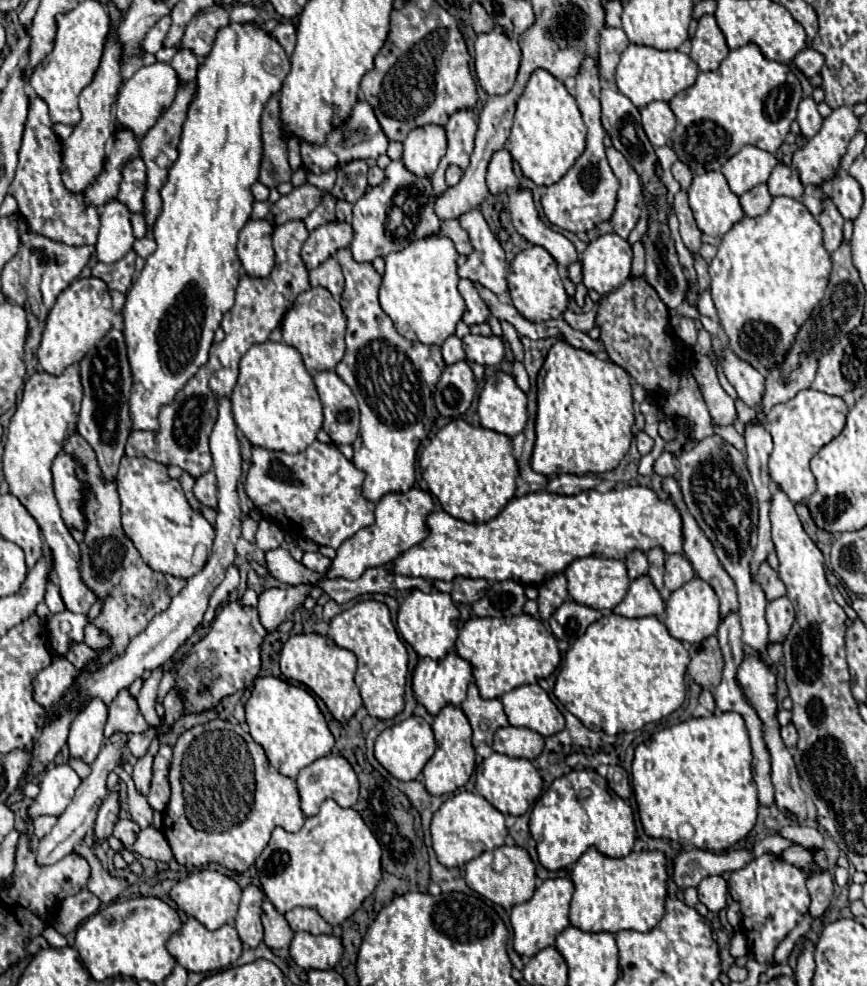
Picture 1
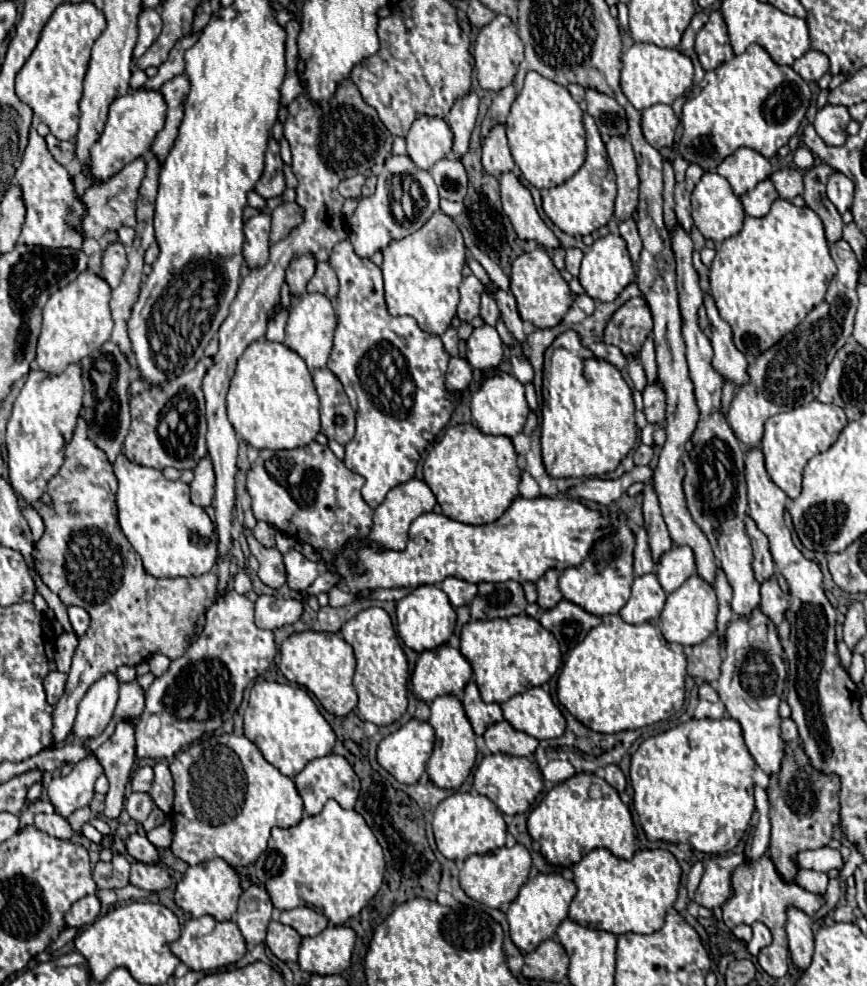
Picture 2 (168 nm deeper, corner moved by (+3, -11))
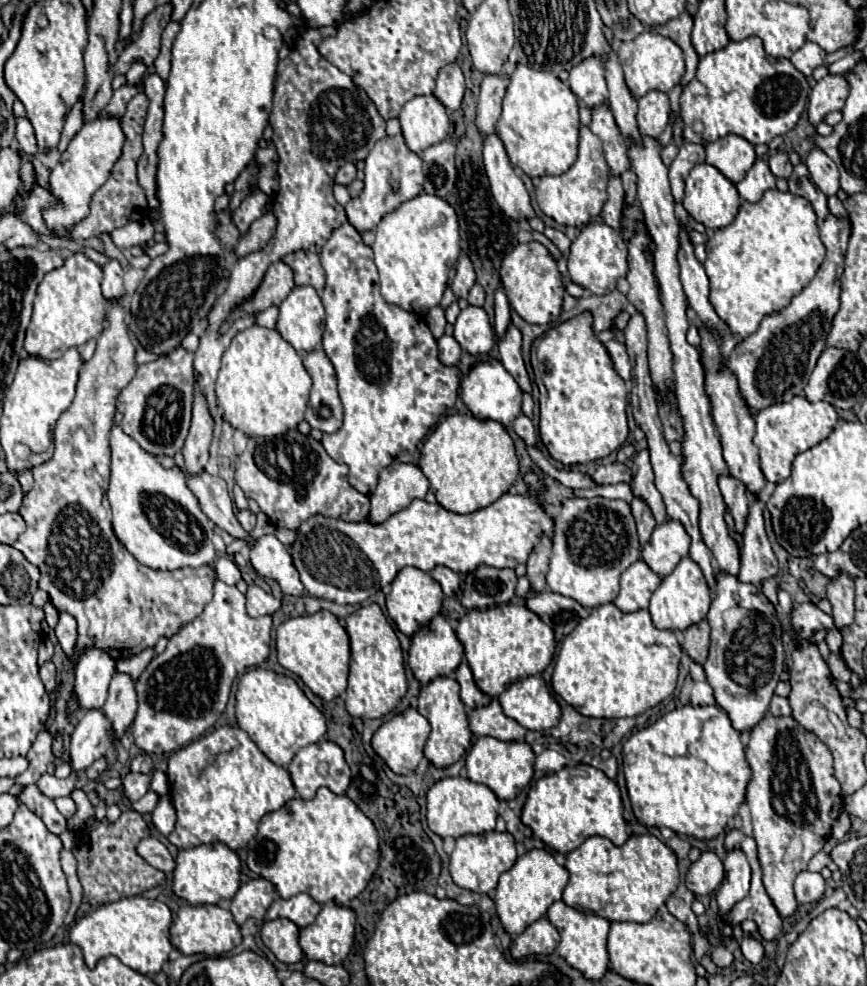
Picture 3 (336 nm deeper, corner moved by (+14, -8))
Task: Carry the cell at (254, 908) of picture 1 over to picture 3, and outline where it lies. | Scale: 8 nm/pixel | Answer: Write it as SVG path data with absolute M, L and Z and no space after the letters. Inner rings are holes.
M256 877L256 879L240 885L238 893L232 899L230 911L238 925L242 925L248 917L264 921L264 913L276 897L278 897L276 887L270 881Z

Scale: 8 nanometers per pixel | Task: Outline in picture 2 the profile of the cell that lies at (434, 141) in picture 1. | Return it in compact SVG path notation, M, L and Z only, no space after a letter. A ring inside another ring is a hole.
M421 116L407 134L407 156L419 170L431 170L435 162L451 154L453 132L441 118Z

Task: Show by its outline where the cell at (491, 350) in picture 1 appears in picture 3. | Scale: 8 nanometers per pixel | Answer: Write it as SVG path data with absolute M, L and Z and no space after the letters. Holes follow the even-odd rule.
M474 305L462 309L454 323L454 339L472 355L488 353L494 345L494 329L490 325L488 313Z

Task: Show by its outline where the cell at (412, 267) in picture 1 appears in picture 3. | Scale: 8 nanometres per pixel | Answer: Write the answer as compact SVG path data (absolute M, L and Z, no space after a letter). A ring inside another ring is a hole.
M422 193L394 211L386 213L376 227L374 261L380 273L382 297L388 303L426 315L426 311L440 303L448 285L448 271L460 257L460 227L454 207L438 199L438 195Z

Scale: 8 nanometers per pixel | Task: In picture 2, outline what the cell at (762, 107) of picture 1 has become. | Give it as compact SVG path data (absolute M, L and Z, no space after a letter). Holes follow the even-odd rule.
M751 44L741 56L733 56L719 68L705 72L705 78L687 94L681 114L683 134L679 140L679 154L689 164L697 162L705 172L715 172L715 168L741 146L747 146L751 150L757 150L765 158L771 158L799 130L799 124L809 108L809 98L811 90L807 82L791 66L775 64L761 46Z

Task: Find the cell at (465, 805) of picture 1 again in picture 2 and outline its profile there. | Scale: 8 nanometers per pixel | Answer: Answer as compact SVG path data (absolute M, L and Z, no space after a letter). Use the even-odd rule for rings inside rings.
M455 792L445 798L433 816L433 834L439 852L447 860L465 860L473 854L491 854L493 850L505 846L505 820L493 802L477 792Z

